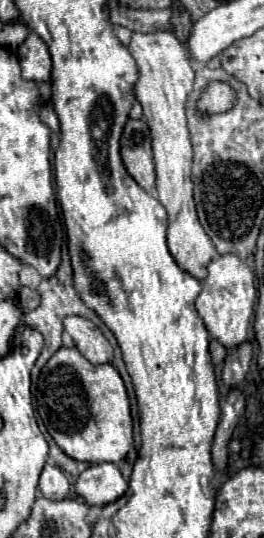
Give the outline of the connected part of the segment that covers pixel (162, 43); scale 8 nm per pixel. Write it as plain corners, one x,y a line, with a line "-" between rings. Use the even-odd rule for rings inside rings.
170,31
134,33
128,51
140,69
140,79
134,87
134,93
144,107
146,123
152,135
158,199
168,211
168,249
184,271
202,281
206,277
206,265
216,257
216,247
196,217
196,205
192,197
192,143
186,127
186,99
194,85
194,71
190,67
188,51

